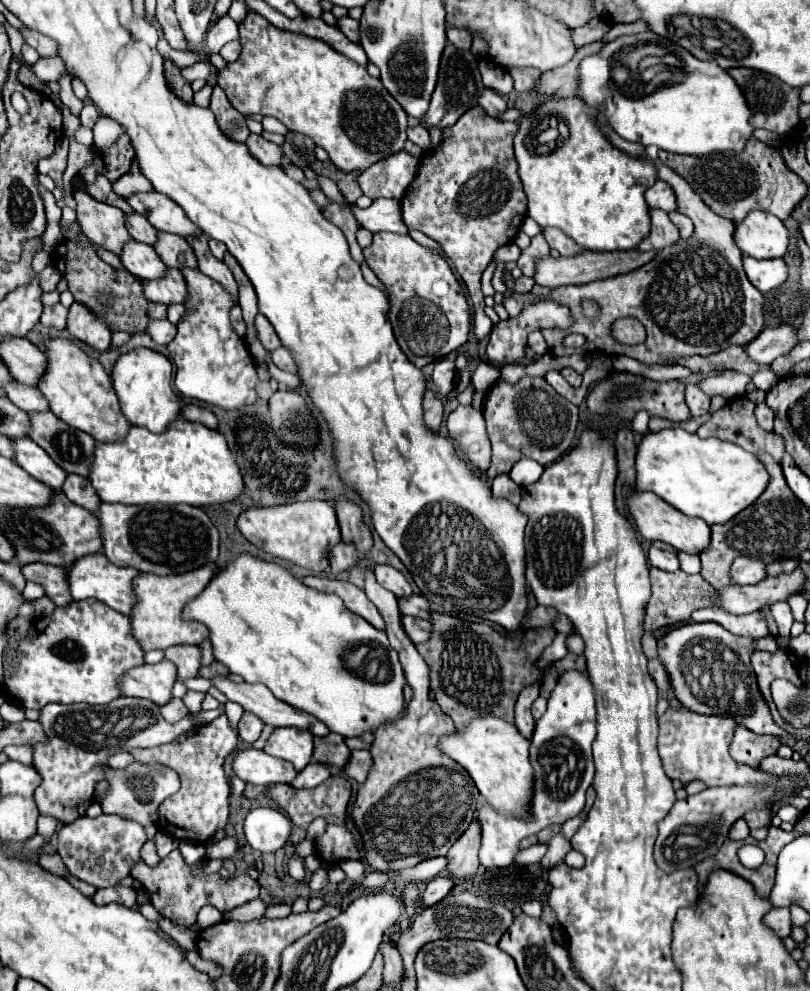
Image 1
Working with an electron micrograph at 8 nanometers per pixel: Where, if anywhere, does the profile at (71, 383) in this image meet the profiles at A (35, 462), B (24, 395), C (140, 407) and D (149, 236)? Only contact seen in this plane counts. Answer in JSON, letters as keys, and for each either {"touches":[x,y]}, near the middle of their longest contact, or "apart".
{"A":"apart","B":{"touches":[45,397]},"C":{"touches":[118,401]},"D":"apart"}

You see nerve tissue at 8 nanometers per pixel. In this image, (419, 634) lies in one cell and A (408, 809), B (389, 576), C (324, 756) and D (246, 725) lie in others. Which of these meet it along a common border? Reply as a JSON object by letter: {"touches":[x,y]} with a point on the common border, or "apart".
{"A":{"touches":[405,631]},"B":"apart","C":"apart","D":"apart"}

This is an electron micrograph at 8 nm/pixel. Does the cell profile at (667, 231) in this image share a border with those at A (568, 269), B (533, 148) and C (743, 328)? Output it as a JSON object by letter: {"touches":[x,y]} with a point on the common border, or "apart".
{"A":{"touches":[646,251]},"B":{"touches":[648,229]},"C":{"touches":[669,247]}}

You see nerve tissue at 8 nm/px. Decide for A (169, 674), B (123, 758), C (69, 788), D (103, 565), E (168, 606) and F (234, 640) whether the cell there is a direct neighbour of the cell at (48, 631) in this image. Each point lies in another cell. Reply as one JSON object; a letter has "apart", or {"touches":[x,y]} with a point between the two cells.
{"A":{"touches":[126,674]},"B":"apart","C":{"touches":[80,703]},"D":{"touches":[105,605]},"E":{"touches":[135,637]},"F":"apart"}

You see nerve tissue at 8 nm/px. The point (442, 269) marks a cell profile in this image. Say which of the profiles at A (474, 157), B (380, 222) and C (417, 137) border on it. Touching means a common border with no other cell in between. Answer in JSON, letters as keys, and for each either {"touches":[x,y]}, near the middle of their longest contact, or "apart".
{"A":{"touches":[465,293]},"B":{"touches":[390,232]},"C":"apart"}

